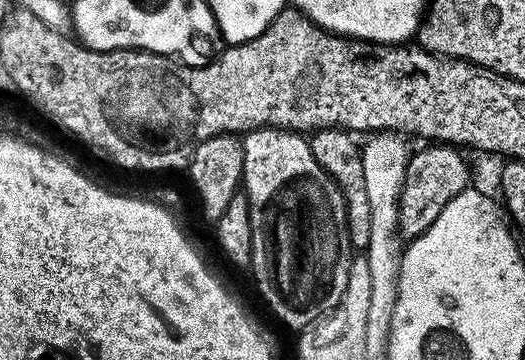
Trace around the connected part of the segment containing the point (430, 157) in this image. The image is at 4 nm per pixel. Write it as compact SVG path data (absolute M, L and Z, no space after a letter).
M442 142L423 147L427 148L410 153L404 182L400 188L397 210L398 235L407 242L425 234L425 230L429 230L429 226L437 222L437 214L441 214L441 210L445 210L445 206L449 206L449 202L457 198L457 194L461 194L472 183L467 160L459 153L462 151L458 147L448 146Z

